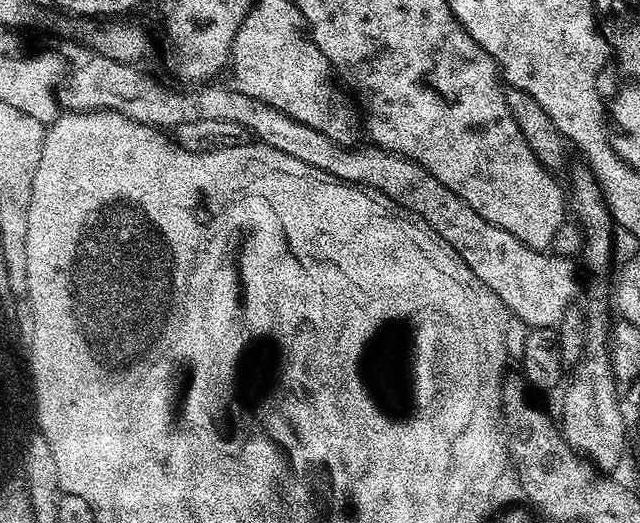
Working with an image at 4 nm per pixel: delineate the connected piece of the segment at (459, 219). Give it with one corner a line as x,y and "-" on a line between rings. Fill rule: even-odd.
94,54
89,57
78,69
71,71
65,77
64,83
58,90
59,105
67,112
119,112
124,118
134,120
137,124
151,124
156,129
173,130
184,122
200,122
200,118
212,118
215,122
237,122
244,126
257,143
272,146
274,152
280,155
288,154
290,160
299,160
306,166
316,166
316,170
324,170
324,174
332,174
336,179
343,180
346,184
358,184
377,192
380,196
392,201
395,206
404,210
415,212
428,222
432,229
444,238
456,253
460,254
468,268
488,286
488,290
496,294
504,302
508,310
513,312
526,325
527,329
550,328
557,329
564,318
566,311
575,303
574,295
578,292
578,276
574,273
573,259
564,256
547,254
545,251
529,248
520,242
520,238
512,238
508,230
500,230
500,226
492,226
468,202
464,202
440,178
432,178
424,166
412,162
408,158
398,156
394,152
386,152
377,146
362,148
363,146
347,146
332,142
320,130
312,130
312,126
304,126
304,122
296,122
296,118
288,118
280,110
268,106
268,102
260,102
260,98
252,98
244,94
236,86
220,88
217,84
211,86
194,86
191,92
181,92
178,88
169,88
166,84
157,84
150,76
145,76
141,67
132,64
121,64
112,58

